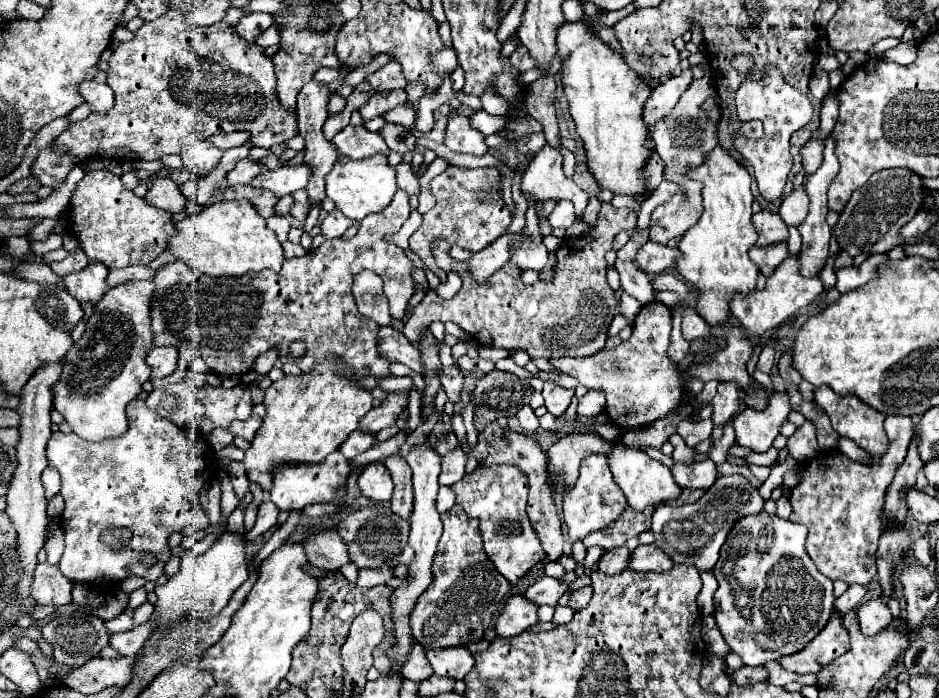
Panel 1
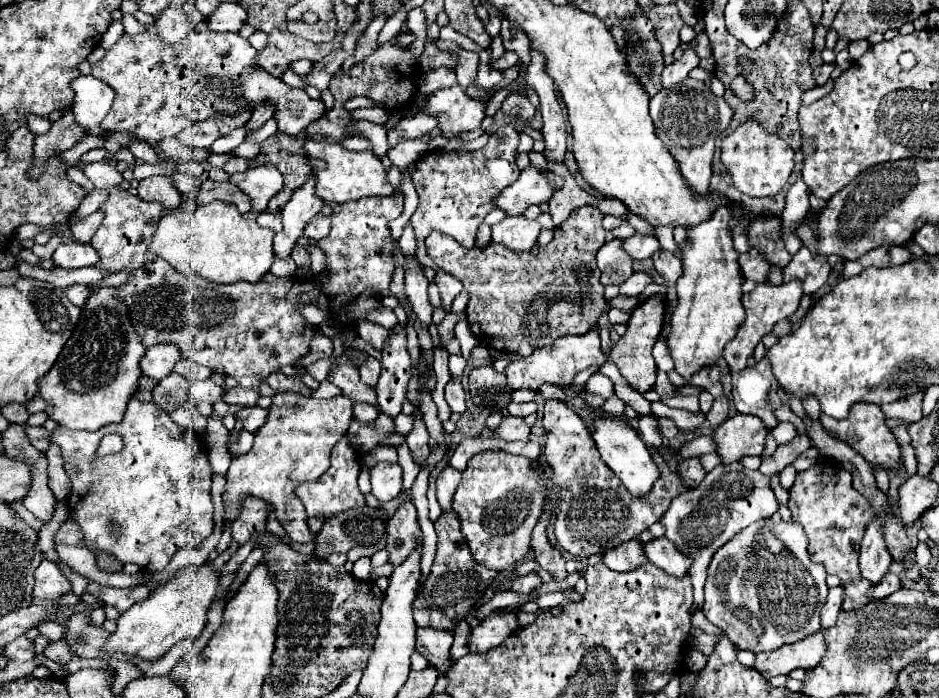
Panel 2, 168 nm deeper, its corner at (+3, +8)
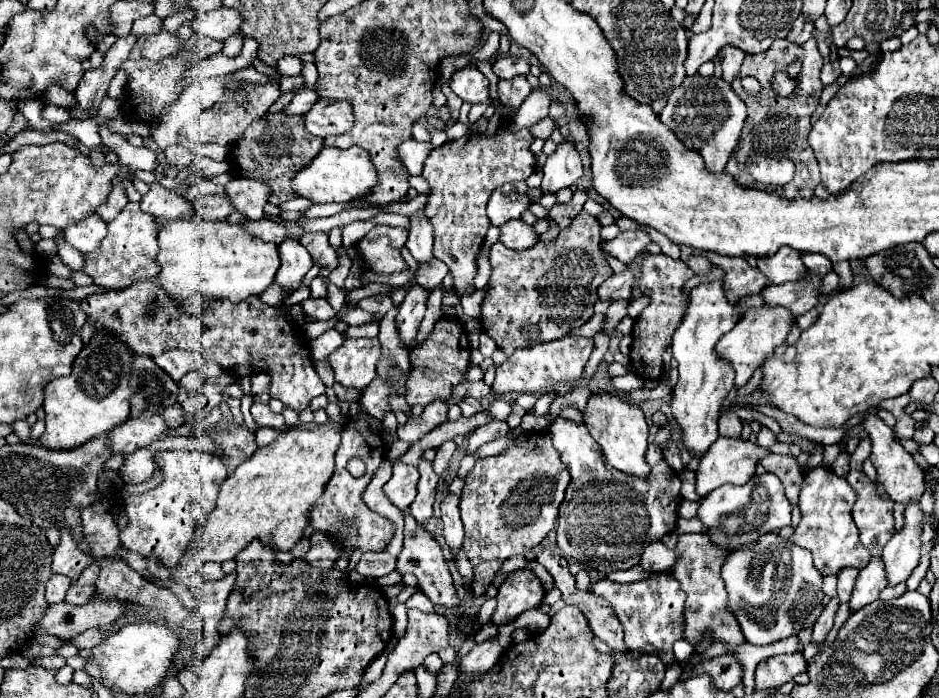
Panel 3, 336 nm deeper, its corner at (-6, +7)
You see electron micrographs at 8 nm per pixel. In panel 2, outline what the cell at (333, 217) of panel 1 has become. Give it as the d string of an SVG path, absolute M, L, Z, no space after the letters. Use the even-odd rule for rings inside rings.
M316 216L306 224L304 236L310 240L322 240L330 232L330 216Z

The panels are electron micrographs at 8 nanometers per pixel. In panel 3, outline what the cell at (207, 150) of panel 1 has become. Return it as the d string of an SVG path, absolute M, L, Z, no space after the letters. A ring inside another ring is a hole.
M171 145L165 149L165 155L169 159L169 163L175 163L175 165L189 165L195 161L195 153L187 147L181 147L181 145Z

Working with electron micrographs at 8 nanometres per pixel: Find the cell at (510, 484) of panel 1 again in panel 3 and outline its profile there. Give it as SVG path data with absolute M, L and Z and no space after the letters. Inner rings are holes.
M529 433L525 443L511 447L501 455L477 459L465 481L459 505L465 527L463 547L473 565L473 591L483 595L485 587L509 557L525 555L555 527L569 473L565 473L551 437L547 433ZM549 497L551 501L547 501ZM527 509L533 513L527 515Z

